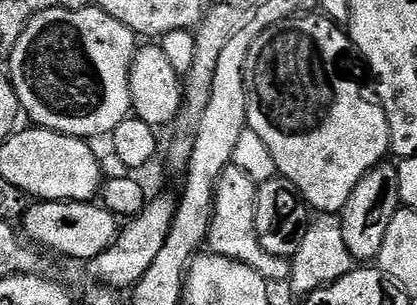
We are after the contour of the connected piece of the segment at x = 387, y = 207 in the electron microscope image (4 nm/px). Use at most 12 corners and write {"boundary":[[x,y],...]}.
{"boundary":[[377,165],[341,211],[358,263],[377,262],[400,208],[398,167]]}

